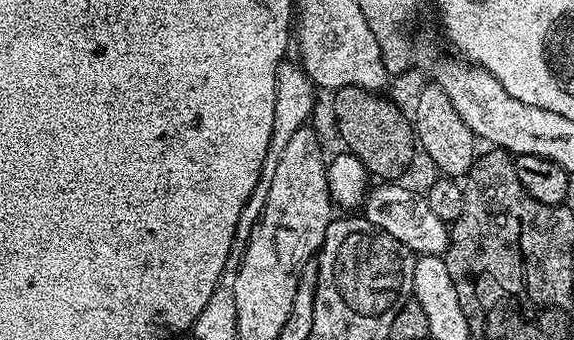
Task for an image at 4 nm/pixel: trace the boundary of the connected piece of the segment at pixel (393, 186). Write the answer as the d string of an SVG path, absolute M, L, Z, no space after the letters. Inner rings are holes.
M381 181L370 186L363 204L363 217L383 233L395 237L395 241L399 241L407 250L418 256L444 256L449 247L450 224L435 217L431 205L427 205L424 194L416 195L411 188L404 187L403 184L401 181Z

